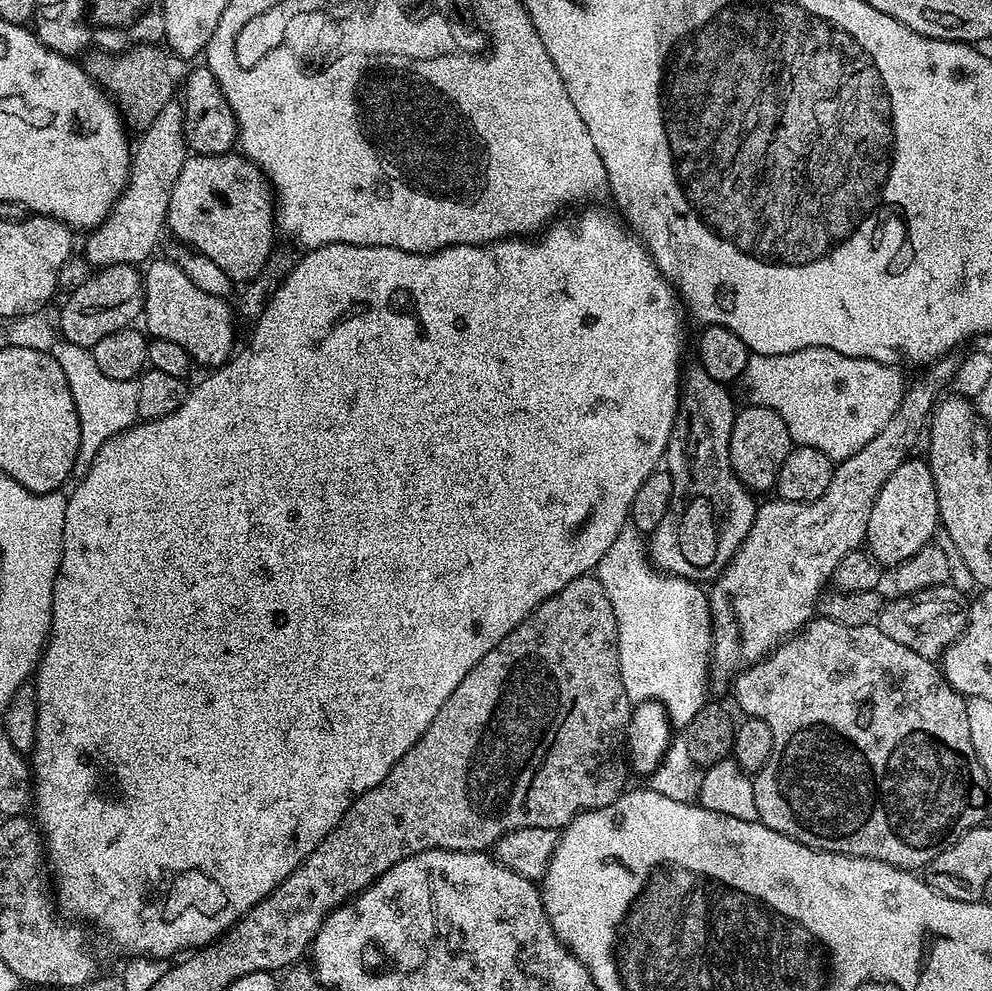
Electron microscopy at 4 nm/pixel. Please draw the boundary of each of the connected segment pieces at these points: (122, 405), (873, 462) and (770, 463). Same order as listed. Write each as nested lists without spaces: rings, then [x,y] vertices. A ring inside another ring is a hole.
[[[61,339],[52,345],[52,357],[62,368],[66,376],[66,386],[70,386],[70,398],[74,398],[74,410],[78,414],[80,427],[80,455],[81,465],[91,464],[93,456],[102,445],[119,432],[125,432],[137,423],[138,417],[138,386],[136,380],[115,380],[106,378],[102,370],[98,370],[98,362],[94,362],[89,349],[71,344],[69,340]]]
[[[909,399],[896,417],[868,442],[858,454],[839,461],[826,494],[809,504],[795,504],[777,499],[776,504],[761,503],[750,530],[731,560],[719,569],[716,581],[708,592],[708,609],[712,611],[712,655],[710,664],[716,668],[751,669],[776,651],[782,638],[791,638],[813,619],[814,609],[831,581],[834,570],[848,552],[855,552],[865,543],[874,502],[880,496],[886,478],[909,455],[908,447],[920,431],[925,431],[930,416],[920,400]]]
[[[751,406],[735,413],[732,421],[732,433],[728,443],[728,458],[732,462],[732,471],[740,483],[753,493],[771,493],[776,486],[776,475],[782,462],[794,447],[792,436],[786,430],[786,422],[772,408]]]

